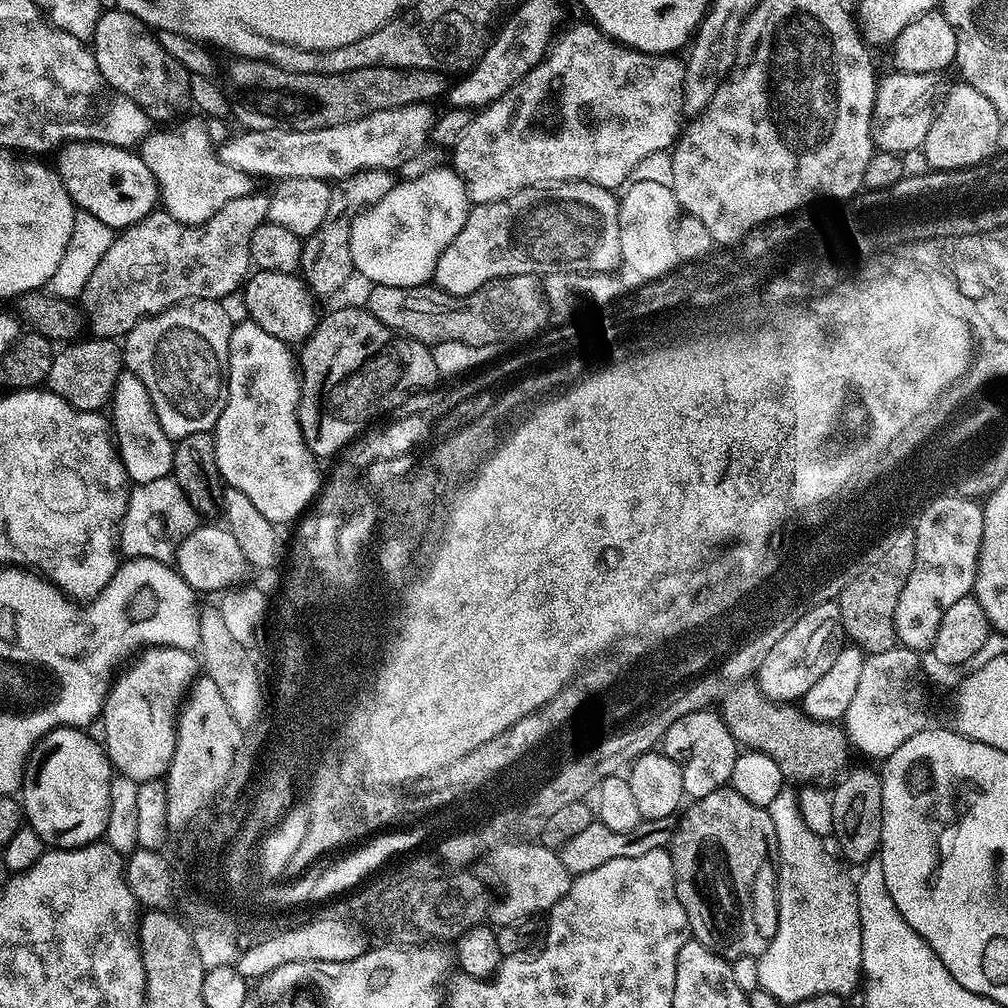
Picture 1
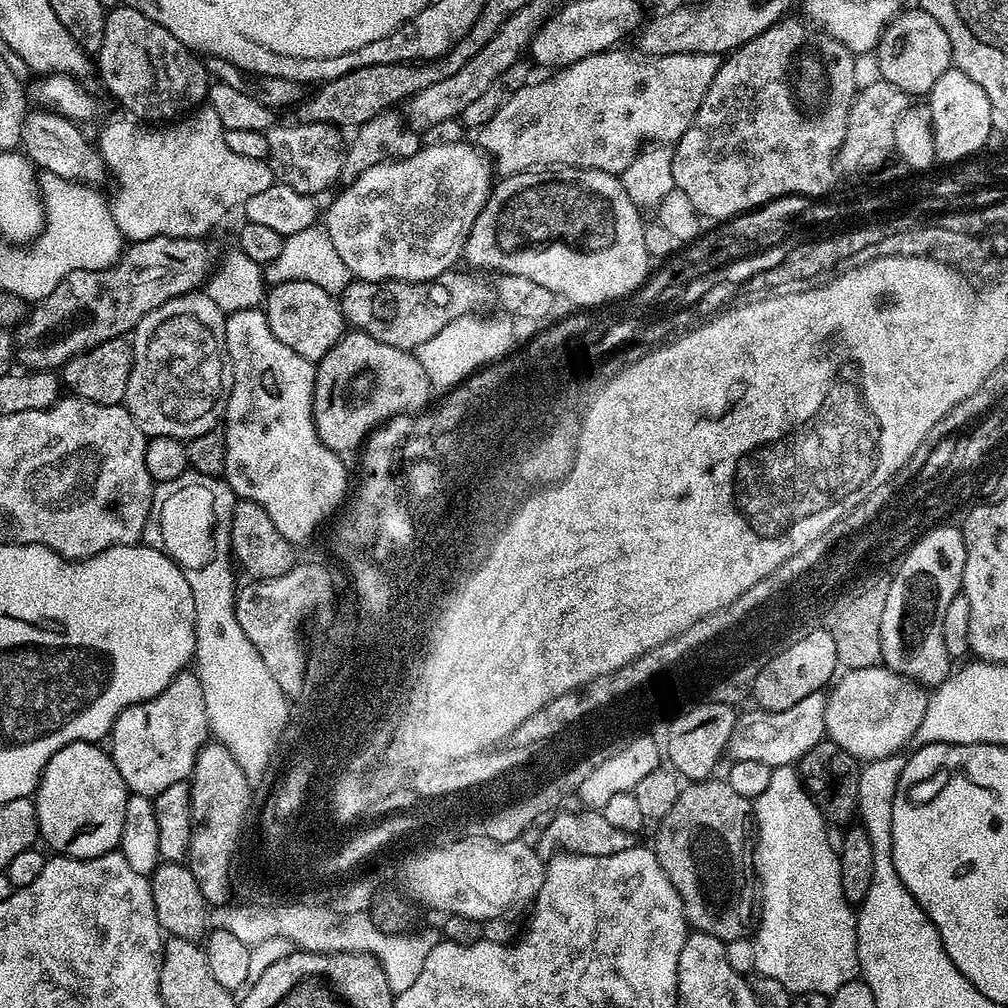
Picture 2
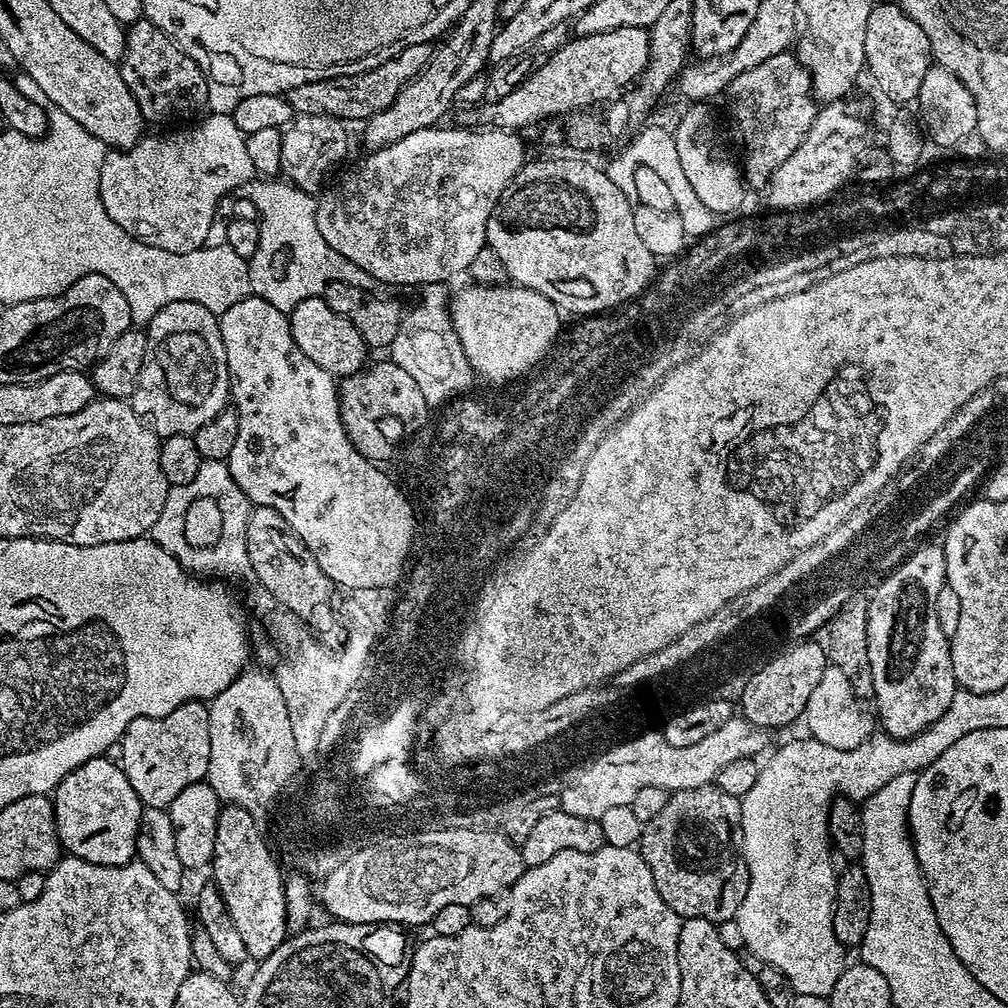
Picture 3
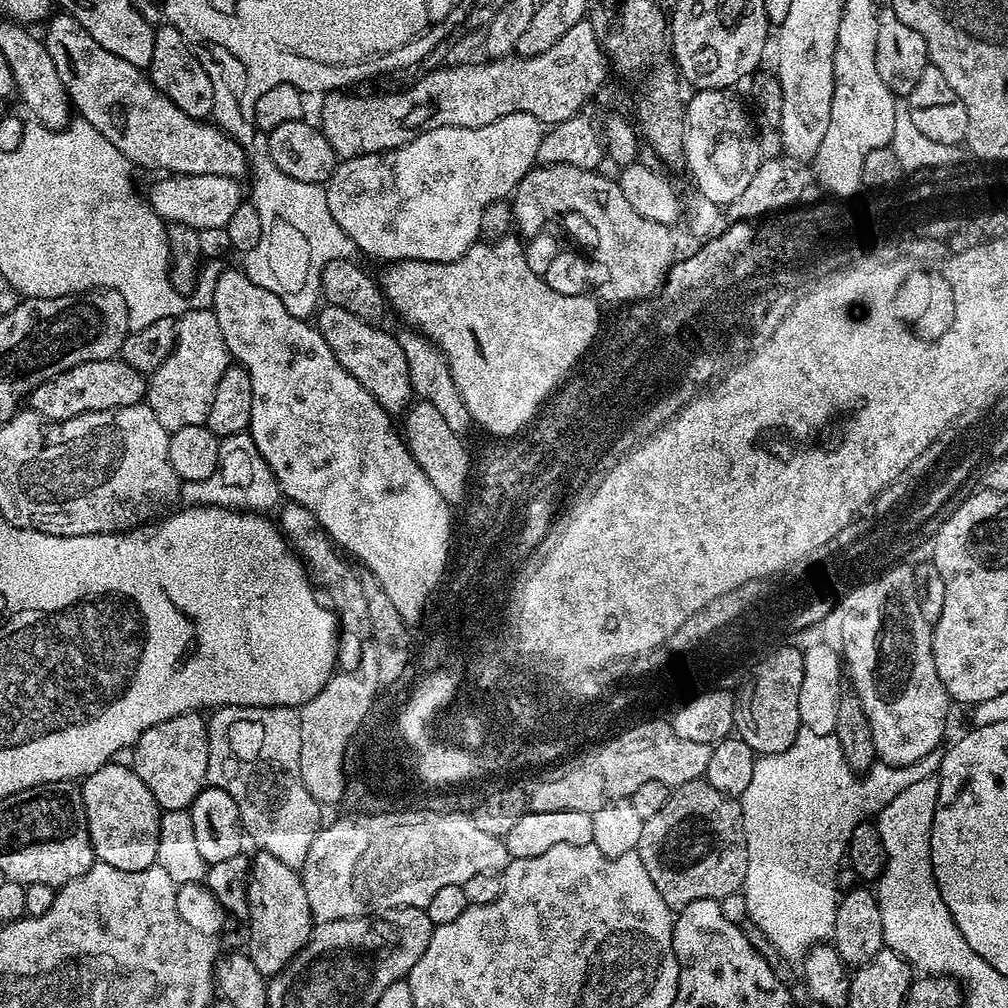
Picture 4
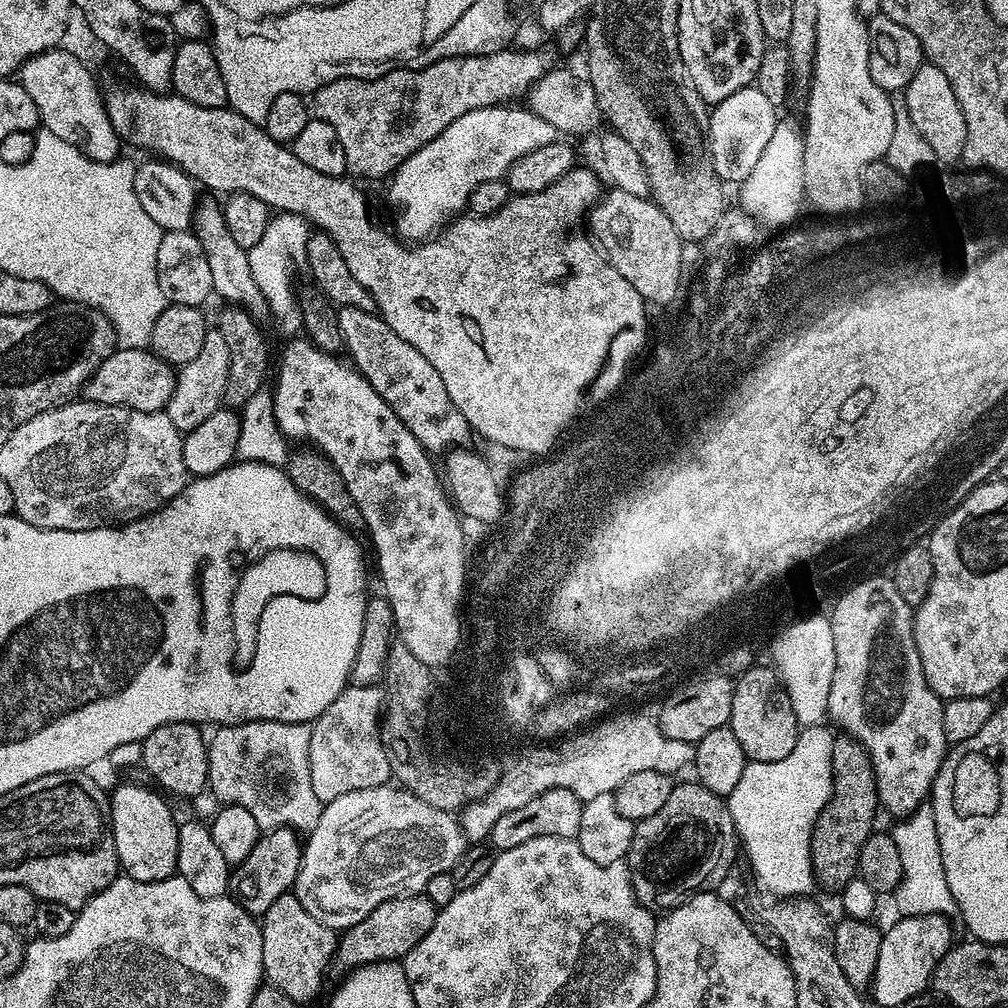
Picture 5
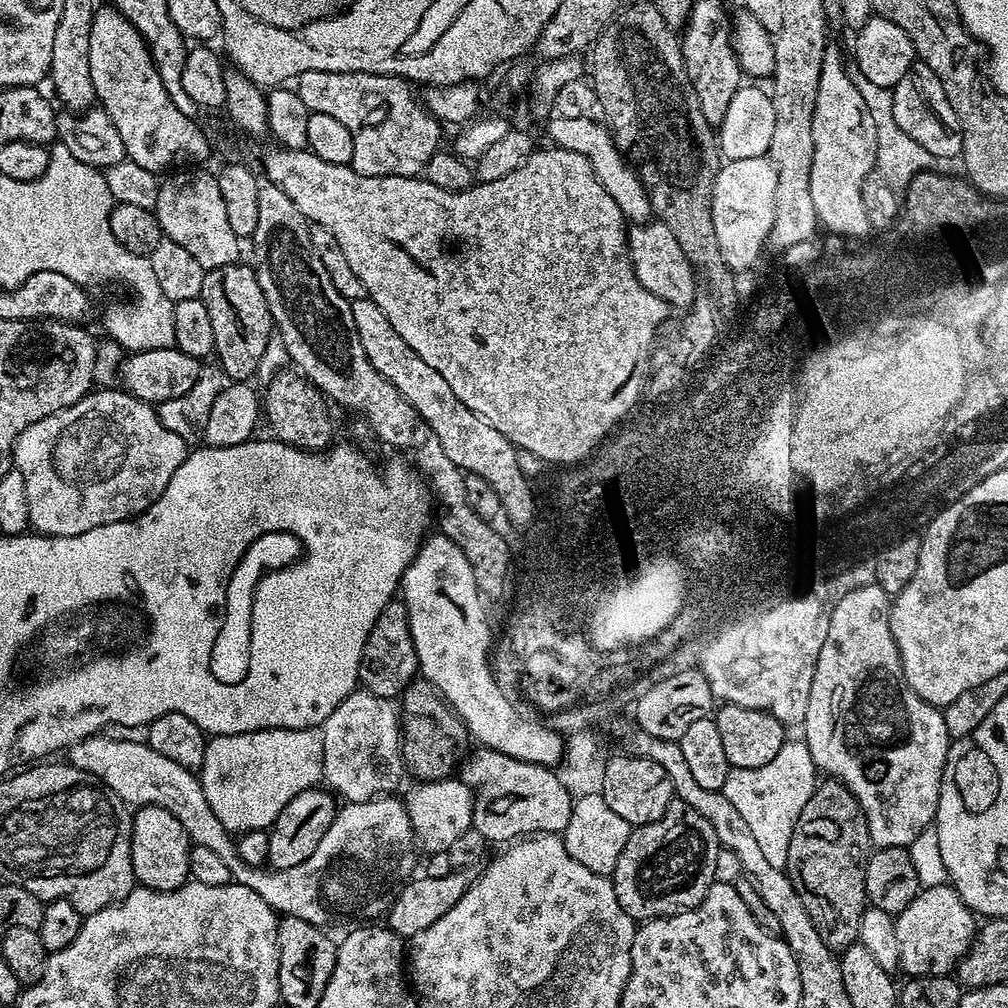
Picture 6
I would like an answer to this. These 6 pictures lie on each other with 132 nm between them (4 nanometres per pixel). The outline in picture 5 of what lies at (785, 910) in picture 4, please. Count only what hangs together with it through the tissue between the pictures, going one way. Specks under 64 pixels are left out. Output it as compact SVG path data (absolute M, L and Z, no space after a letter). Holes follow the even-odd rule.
M823 723L809 724L801 727L796 733L794 750L786 754L786 758L778 758L778 762L758 762L749 760L742 770L742 778L738 786L727 796L726 803L730 810L730 818L734 818L736 835L742 841L742 852L748 855L752 863L752 872L756 880L776 898L804 898L814 888L812 874L812 831L820 811L828 804L832 796L832 767L830 766L830 750L834 739L831 727L824 728Z

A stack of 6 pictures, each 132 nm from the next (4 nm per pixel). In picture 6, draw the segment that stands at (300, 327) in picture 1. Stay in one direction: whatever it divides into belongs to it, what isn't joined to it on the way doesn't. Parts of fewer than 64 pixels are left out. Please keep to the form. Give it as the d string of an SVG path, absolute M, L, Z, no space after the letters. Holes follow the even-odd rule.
M373 300L352 301L354 326L358 326L358 338L362 338L362 350L366 350L366 358L370 358L370 366L378 370L384 378L398 386L398 392L408 399L410 406L422 414L422 418L438 434L438 442L442 442L442 450L466 474L486 478L498 490L500 506L505 517L512 520L528 520L536 508L536 500L532 497L533 486L519 470L517 463L517 447L511 444L486 418L474 414L466 402L461 402L450 390L446 378L429 366L398 338L398 330L390 326L386 314Z

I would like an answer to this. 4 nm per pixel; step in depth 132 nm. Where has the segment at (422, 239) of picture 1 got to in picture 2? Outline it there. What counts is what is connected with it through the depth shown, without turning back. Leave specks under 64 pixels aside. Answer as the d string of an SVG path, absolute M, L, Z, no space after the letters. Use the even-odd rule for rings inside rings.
M461 142L450 145L427 145L420 146L412 156L405 156L402 160L385 160L382 164L370 166L365 172L361 172L358 179L351 181L332 200L328 213L323 213L322 224L327 229L334 250L338 250L349 268L351 275L357 280L436 280L439 275L457 267L456 259L464 256L464 247L468 241L470 230L482 210L486 206L488 195L494 187L494 168L489 157L479 147L471 148L468 142Z

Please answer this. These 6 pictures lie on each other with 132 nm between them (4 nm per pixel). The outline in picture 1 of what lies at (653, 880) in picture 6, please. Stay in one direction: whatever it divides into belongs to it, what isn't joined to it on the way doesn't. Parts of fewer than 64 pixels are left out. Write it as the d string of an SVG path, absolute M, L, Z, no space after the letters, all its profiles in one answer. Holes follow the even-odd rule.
M731 786L714 790L714 794L706 794L701 800L692 800L683 809L672 833L670 851L678 902L686 910L691 939L708 947L720 928L748 932L748 916L740 912L740 904L747 895L748 880L763 855L764 834L771 831L768 809L746 802Z

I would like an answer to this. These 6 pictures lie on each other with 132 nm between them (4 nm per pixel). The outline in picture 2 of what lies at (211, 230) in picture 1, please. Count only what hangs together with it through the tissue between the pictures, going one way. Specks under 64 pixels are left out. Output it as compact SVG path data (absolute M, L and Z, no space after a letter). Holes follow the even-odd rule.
M169 236L138 240L129 243L123 249L120 259L108 268L74 270L66 274L66 278L62 278L62 282L58 282L58 286L50 290L45 300L39 301L33 307L36 309L33 312L31 309L15 329L15 359L19 363L21 360L23 367L28 370L56 370L102 342L119 336L127 337L135 329L136 323L146 314L150 314L150 310L162 306L167 300L197 291L203 280L205 283L210 267L208 268L208 248L204 243L200 238L187 240Z

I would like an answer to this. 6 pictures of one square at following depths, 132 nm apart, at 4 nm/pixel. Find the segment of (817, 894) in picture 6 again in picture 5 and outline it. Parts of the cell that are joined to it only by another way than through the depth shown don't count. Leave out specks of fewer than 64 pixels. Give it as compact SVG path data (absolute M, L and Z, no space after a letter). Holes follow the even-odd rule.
M840 734L830 750L832 796L820 811L812 831L812 874L817 885L841 890L857 875L859 852L874 832L872 819L878 813L874 766L870 754L853 736Z

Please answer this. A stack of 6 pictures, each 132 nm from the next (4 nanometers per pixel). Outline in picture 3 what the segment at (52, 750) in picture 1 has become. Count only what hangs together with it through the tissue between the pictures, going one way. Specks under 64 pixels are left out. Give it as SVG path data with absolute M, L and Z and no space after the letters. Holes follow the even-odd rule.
M96 756L75 768L54 790L56 829L63 851L102 866L133 863L142 805L115 759Z

